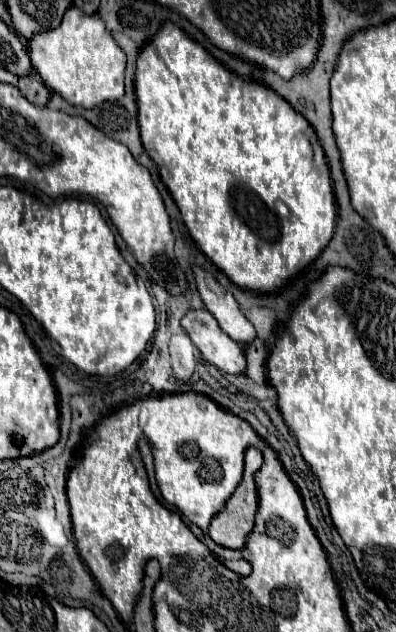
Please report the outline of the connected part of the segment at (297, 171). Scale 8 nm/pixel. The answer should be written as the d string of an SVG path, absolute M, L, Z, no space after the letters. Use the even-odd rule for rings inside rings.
M166 21L162 25L162 31L158 31L158 35L154 35L154 39L140 49L138 59L136 59L134 85L136 85L136 103L138 103L138 125L140 125L144 151L150 155L150 159L154 159L156 167L160 169L160 177L164 185L168 187L168 191L172 193L182 213L184 225L188 227L188 233L204 251L204 255L216 267L220 267L232 283L236 283L242 289L248 287L248 291L276 293L284 285L284 281L288 281L292 275L308 267L324 251L324 247L332 239L334 225L336 225L336 201L334 201L334 191L330 183L330 173L328 173L324 151L316 139L314 129L298 111L292 109L290 103L286 103L286 99L282 99L278 93L274 93L270 87L262 83L242 79L240 75L232 73L225 65L206 53L206 49L186 35L185 31L170 21ZM278 199L282 199L282 207L284 207L282 217L276 211Z

